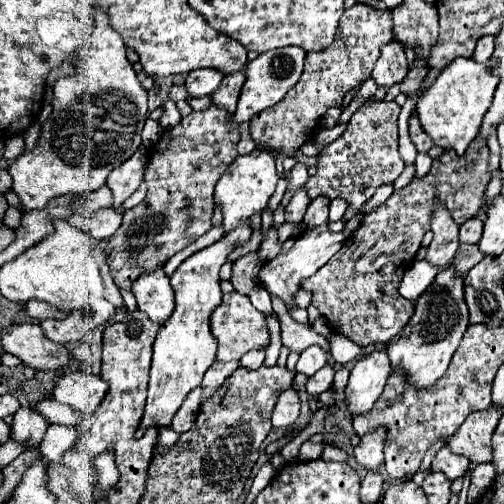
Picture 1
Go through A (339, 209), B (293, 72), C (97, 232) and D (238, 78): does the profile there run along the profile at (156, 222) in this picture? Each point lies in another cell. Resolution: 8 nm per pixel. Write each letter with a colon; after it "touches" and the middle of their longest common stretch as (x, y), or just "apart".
A: apart
B: touches (233, 119)
C: touches (118, 226)
D: touches (222, 107)

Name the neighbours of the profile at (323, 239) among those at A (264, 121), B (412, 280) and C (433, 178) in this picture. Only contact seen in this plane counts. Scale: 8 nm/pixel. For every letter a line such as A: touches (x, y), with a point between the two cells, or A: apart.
A: apart
B: apart
C: touches (325, 263)

